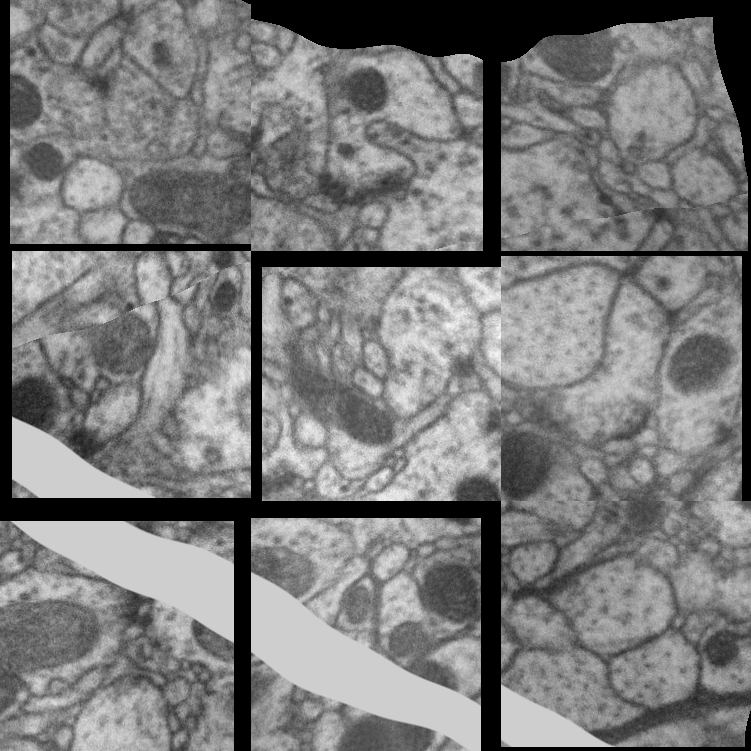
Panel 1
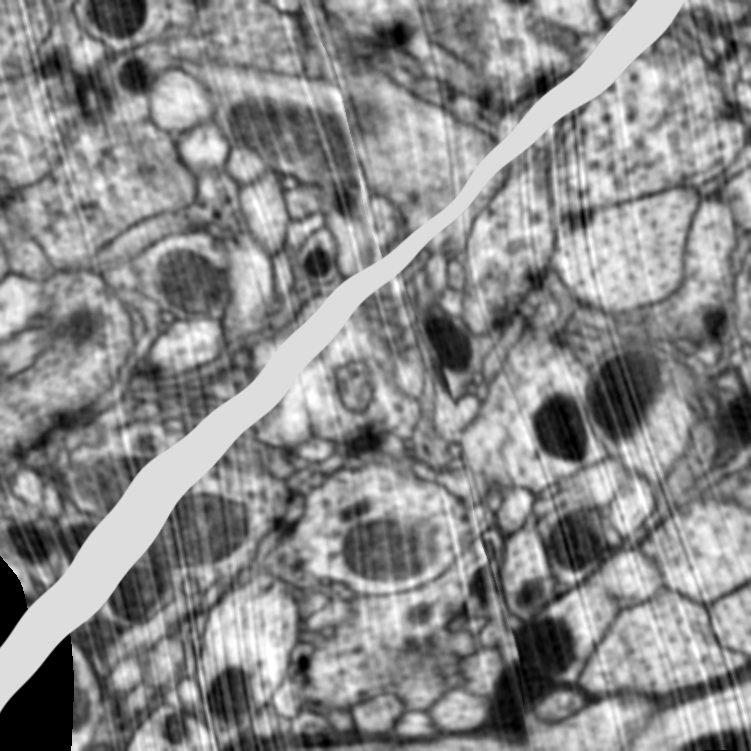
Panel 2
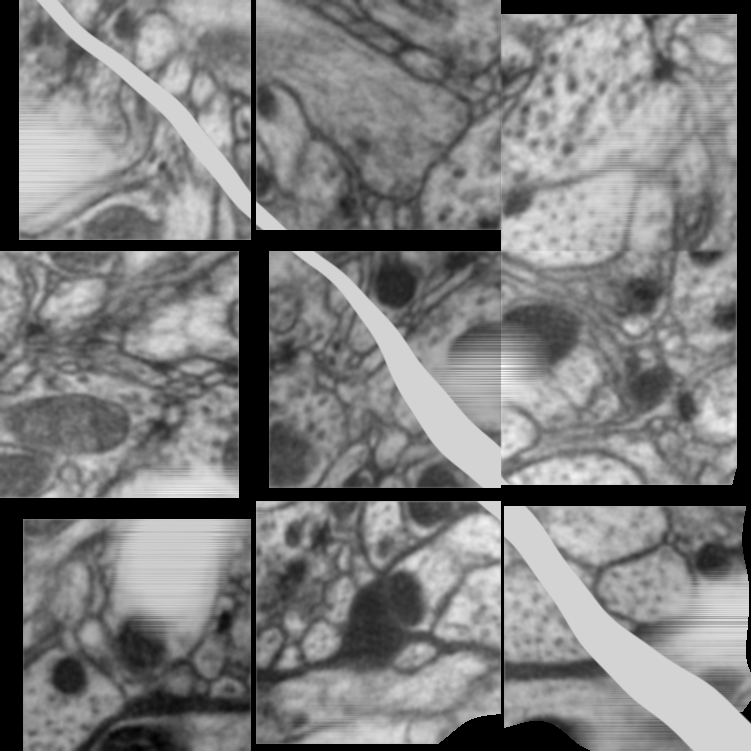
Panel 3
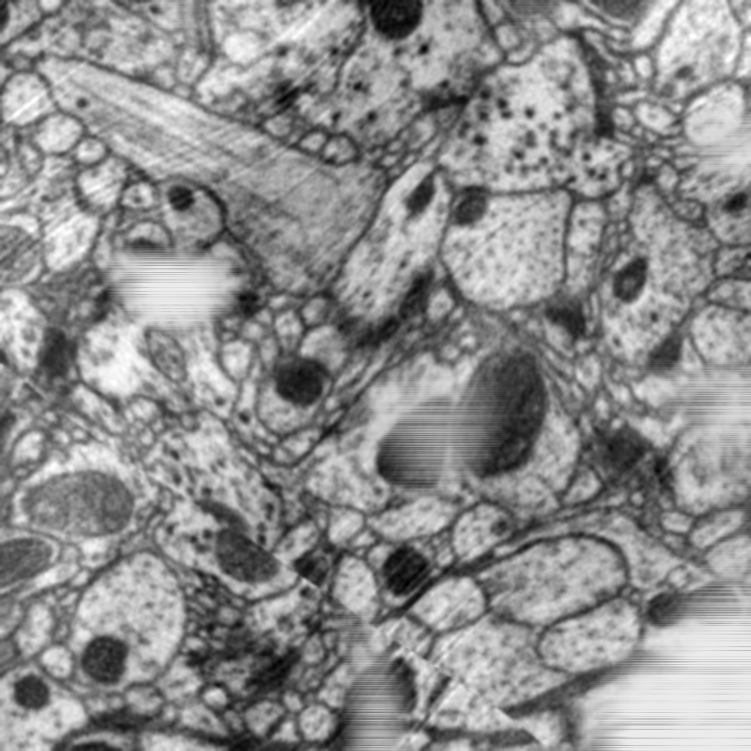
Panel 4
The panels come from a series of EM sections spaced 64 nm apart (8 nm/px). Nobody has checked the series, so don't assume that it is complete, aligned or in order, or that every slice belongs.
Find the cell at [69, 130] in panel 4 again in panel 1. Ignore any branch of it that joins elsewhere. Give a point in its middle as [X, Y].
[103, 230]

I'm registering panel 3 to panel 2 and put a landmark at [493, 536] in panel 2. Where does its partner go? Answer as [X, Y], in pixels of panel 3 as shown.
[368, 475]

